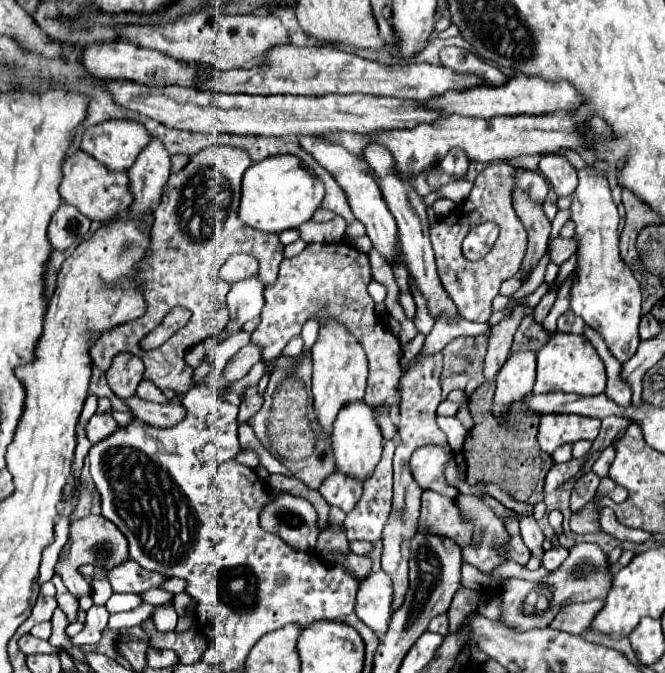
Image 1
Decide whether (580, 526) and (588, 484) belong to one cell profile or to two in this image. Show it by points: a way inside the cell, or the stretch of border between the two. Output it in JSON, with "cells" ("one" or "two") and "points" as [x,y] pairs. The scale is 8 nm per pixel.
{"cells":"two","points":[[573,513],[577,514],[578,512],[581,512],[586,507],[586,504],[588,504],[588,502],[591,502],[593,499],[595,499]]}

